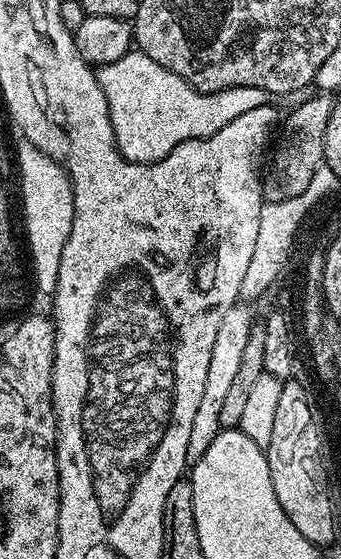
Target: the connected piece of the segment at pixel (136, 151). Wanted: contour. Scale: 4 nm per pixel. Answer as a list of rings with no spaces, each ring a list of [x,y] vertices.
[[[131,50],[119,58],[119,62],[102,64],[96,69],[97,81],[103,90],[104,107],[107,109],[109,126],[117,143],[117,151],[132,164],[154,164],[157,160],[167,158],[175,146],[188,140],[202,140],[227,126],[227,122],[235,122],[239,114],[247,114],[247,110],[255,110],[257,106],[270,103],[270,93],[259,90],[255,86],[235,86],[218,92],[200,92],[188,84],[179,74],[171,74],[159,62],[147,58],[147,54]]]

